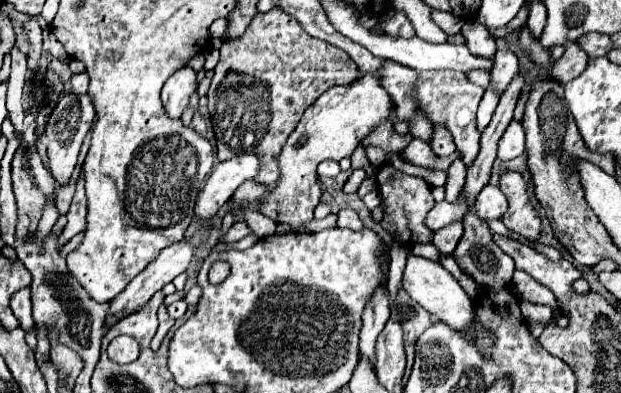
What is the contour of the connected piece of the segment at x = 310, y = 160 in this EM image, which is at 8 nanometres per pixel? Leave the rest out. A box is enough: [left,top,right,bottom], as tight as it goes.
[258,75,390,231]

